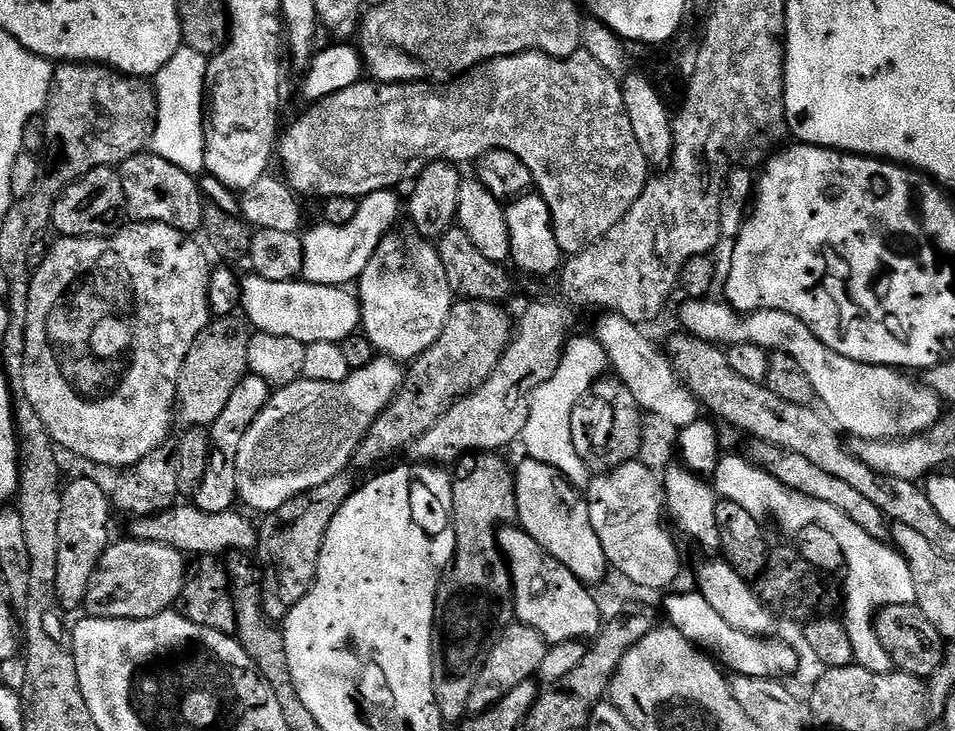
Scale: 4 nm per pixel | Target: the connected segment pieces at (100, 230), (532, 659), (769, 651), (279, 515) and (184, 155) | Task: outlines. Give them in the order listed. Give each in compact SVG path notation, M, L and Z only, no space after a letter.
M115 167L95 168L87 172L82 178L78 178L68 185L56 198L56 205L52 207L53 229L60 231L59 235L64 238L107 238L120 231L122 217L125 215L124 191L122 190L122 178Z
M519 622L505 627L500 635L495 637L494 643L488 650L488 657L478 674L478 682L474 682L474 690L470 694L468 703L469 713L479 714L488 708L493 708L514 686L522 686L522 682L532 680L542 666L542 658L546 658L550 645L538 630Z
M692 590L692 592L676 592L673 591L671 594L673 596L668 596L664 600L664 612L668 615L667 623L674 630L678 630L678 634L682 634L687 638L691 644L695 644L697 648L708 653L709 656L715 658L729 673L735 674L737 676L753 676L754 678L766 678L767 680L771 680L773 678L788 678L784 676L788 676L792 671L795 670L796 667L800 664L800 656L795 652L794 649L791 648L788 644L783 644L780 640L772 640L773 638L765 638L763 636L751 636L748 632L743 632L742 630L734 630L734 626L730 626L730 622L726 622L726 618L722 618L722 614L718 614L718 610L714 610L714 606L710 606L710 602L706 602L706 598L702 595L699 590Z
M348 470L340 472L330 478L330 482L322 482L322 486L314 486L314 490L290 498L290 502L282 502L278 510L267 513L261 519L264 521L259 521L254 556L262 573L262 606L269 620L283 622L290 610L312 589L326 530L334 514L342 510L358 487L358 480L350 473Z
M181 46L168 65L154 77L156 129L152 132L151 151L193 174L205 171L205 73L206 58L198 54L198 50Z

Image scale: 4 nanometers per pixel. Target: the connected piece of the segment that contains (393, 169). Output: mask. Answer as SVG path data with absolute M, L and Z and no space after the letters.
M583 50L568 56L565 60L548 56L544 52L519 52L513 56L499 56L493 60L484 61L476 68L471 68L469 72L457 76L455 80L437 84L432 82L410 84L361 82L346 90L338 90L326 98L309 103L307 107L308 109L288 129L286 127L283 129L278 140L278 162L280 158L280 164L284 167L283 179L288 187L301 197L354 196L363 198L375 192L395 189L397 187L395 184L400 184L403 180L415 181L428 164L436 161L468 160L468 162L475 162L482 153L501 148L510 150L510 154L518 154L518 158L522 158L522 163L530 169L535 191L546 202L546 206L550 206L554 238L558 238L558 246L561 253L564 254L575 254L598 243L606 234L606 230L610 230L610 226L622 222L622 218L630 210L630 206L634 206L634 202L638 202L638 194L642 194L642 190L648 185L650 179L650 169L642 154L642 146L638 146L638 138L634 138L634 126L630 126L630 118L626 114L626 102L621 81L610 70L606 70L606 66L602 66L602 62L598 62L589 52Z

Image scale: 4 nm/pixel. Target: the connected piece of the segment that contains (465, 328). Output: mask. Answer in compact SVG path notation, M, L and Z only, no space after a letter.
M463 298L453 303L452 312L448 315L448 321L440 337L422 355L411 361L404 382L396 391L396 397L388 403L386 410L382 410L382 414L376 416L370 430L362 438L360 449L354 457L355 467L372 468L375 464L390 459L395 452L400 452L403 448L404 451L411 449L412 443L422 438L422 434L426 434L426 430L430 430L434 422L443 418L461 396L468 395L473 388L479 388L488 379L488 375L500 365L502 354L514 339L514 320L513 317L508 317L506 309L507 307L499 304Z

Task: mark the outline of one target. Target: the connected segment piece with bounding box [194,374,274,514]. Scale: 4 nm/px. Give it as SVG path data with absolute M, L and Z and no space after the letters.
M247 375L234 386L234 394L230 394L230 402L226 402L226 410L210 425L210 435L212 438L213 454L212 462L208 465L204 481L196 491L194 506L206 514L222 514L229 511L237 503L236 495L236 455L238 446L246 434L246 430L262 414L264 407L272 398L274 389L262 378L254 375Z

